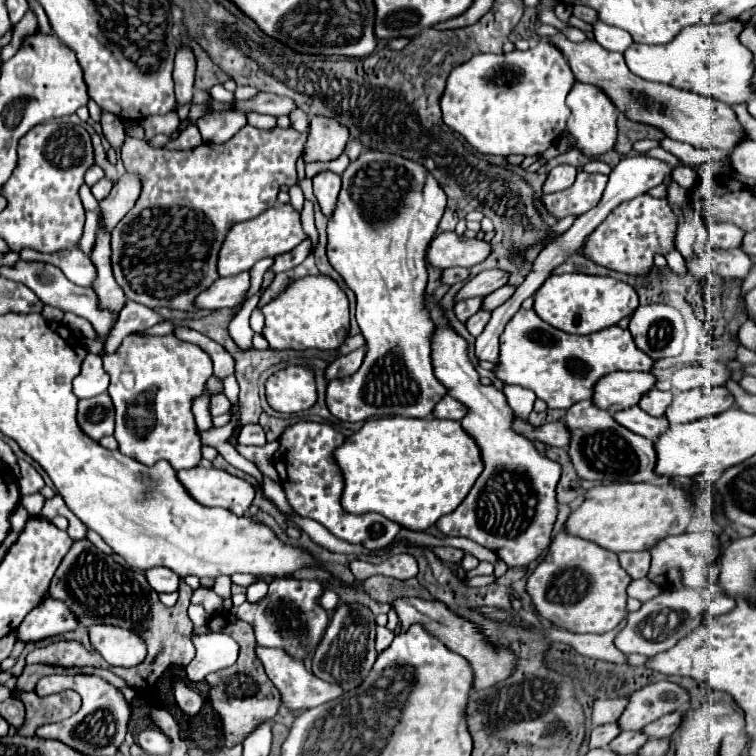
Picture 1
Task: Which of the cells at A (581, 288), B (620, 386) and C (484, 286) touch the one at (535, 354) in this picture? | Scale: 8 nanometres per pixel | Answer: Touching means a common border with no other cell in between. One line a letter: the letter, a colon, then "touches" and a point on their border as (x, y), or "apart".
A: touches (566, 331)
B: touches (613, 372)
C: apart

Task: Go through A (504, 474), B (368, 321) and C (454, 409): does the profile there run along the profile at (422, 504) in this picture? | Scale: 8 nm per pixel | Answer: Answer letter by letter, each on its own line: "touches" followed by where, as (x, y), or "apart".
A: touches (477, 476)
B: touches (398, 415)
C: touches (446, 419)

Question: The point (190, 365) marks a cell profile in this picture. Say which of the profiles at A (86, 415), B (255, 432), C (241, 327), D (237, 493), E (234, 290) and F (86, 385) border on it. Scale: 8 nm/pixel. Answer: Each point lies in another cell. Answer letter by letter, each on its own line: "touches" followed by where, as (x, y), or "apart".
A: touches (114, 419)
B: apart
C: apart
D: touches (188, 468)
E: apart
F: touches (105, 371)

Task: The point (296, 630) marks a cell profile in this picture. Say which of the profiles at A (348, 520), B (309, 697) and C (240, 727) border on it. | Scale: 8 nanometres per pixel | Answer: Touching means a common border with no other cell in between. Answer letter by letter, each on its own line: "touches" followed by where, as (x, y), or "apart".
A: apart
B: touches (281, 649)
C: touches (252, 628)

